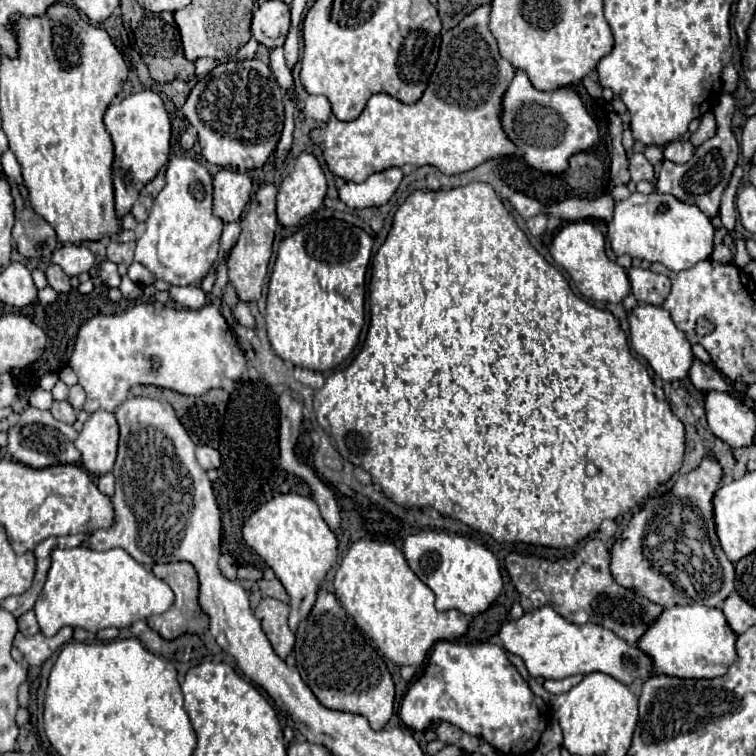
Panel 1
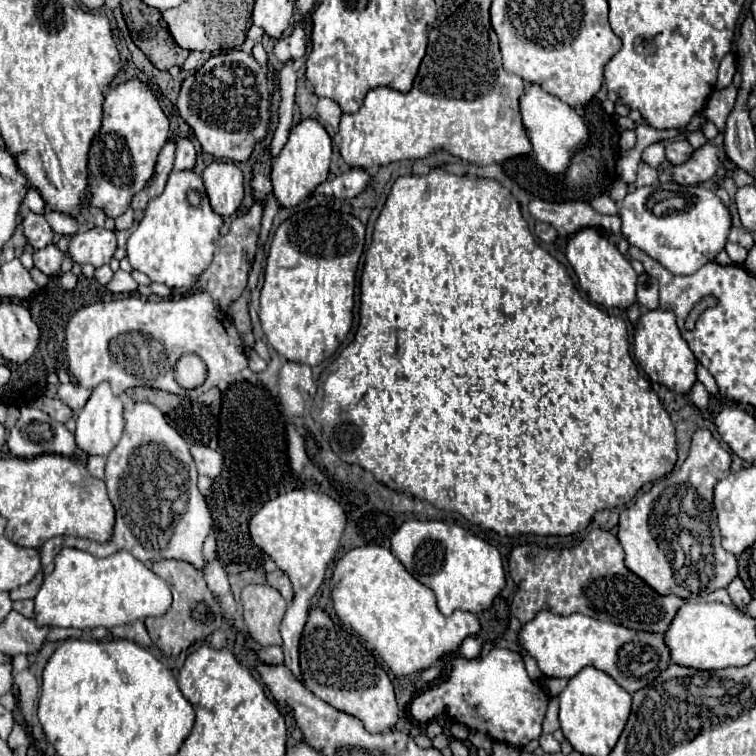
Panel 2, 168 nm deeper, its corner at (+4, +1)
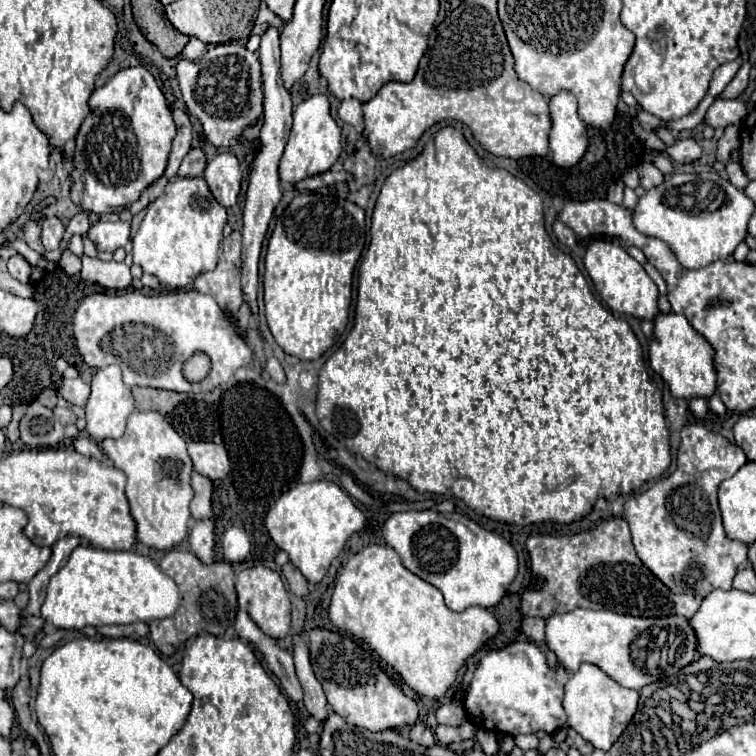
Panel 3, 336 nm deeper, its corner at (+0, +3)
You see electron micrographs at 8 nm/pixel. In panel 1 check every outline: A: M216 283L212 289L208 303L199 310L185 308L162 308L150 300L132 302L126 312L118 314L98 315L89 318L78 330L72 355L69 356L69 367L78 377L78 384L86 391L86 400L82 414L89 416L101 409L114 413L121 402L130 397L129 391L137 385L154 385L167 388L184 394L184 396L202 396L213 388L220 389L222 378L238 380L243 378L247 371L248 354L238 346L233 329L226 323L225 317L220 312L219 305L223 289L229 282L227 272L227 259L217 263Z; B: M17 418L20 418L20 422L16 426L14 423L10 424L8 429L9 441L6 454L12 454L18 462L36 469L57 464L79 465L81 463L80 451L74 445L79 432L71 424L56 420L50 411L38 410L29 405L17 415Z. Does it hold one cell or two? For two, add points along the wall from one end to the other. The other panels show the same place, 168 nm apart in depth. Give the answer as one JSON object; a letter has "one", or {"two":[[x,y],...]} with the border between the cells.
{"A":"one","B":"one"}

